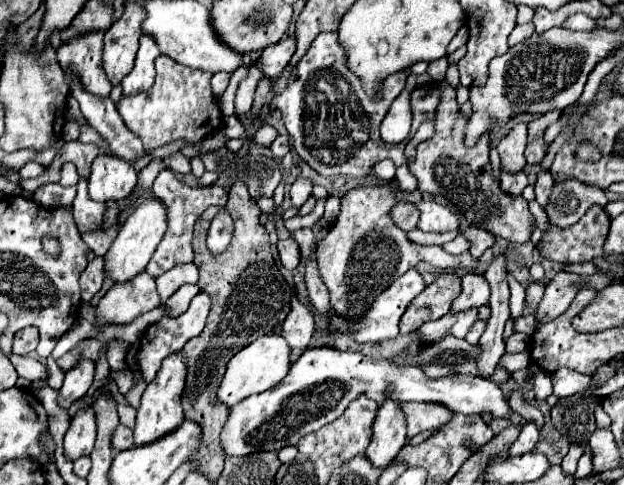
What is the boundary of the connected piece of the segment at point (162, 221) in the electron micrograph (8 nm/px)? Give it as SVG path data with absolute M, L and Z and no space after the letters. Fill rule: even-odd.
M149 199L143 201L131 215L129 219L121 225L115 241L111 243L109 251L105 253L103 269L105 277L109 277L113 283L123 285L131 281L135 275L145 271L151 255L155 253L155 247L159 245L159 239L163 239L163 231L167 231L167 207L159 199Z

